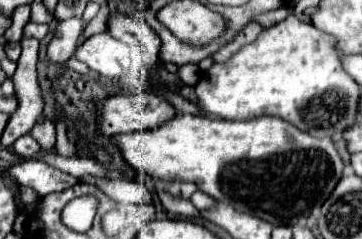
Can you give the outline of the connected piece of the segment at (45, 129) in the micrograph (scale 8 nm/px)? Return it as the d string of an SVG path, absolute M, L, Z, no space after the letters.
M44 118L42 122L38 120L38 122L36 122L36 126L32 128L32 132L30 132L30 134L38 140L38 144L40 144L42 148L54 148L56 134L54 134L54 124L52 124L48 118Z

